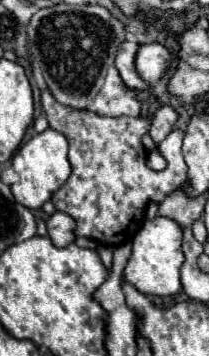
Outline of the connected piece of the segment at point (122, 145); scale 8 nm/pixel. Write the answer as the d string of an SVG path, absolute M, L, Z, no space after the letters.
M49 92L41 94L41 104L45 108L45 116L49 120L49 126L57 132L61 132L67 142L69 142L69 162L71 162L71 176L69 182L65 186L61 186L55 194L53 194L53 204L59 212L69 214L71 218L75 218L77 222L77 236L87 236L99 244L105 246L121 246L129 240L133 240L133 236L139 232L139 226L143 224L145 218L145 208L149 202L161 204L171 192L179 190L185 180L187 180L187 164L183 160L182 144L184 132L174 129L158 146L158 150L162 153L167 161L165 170L151 170L145 164L145 148L141 144L141 136L149 130L151 126L151 118L131 118L131 116L119 116L119 118L107 118L107 116L97 116L93 112L87 110L73 110L69 106L61 106Z

